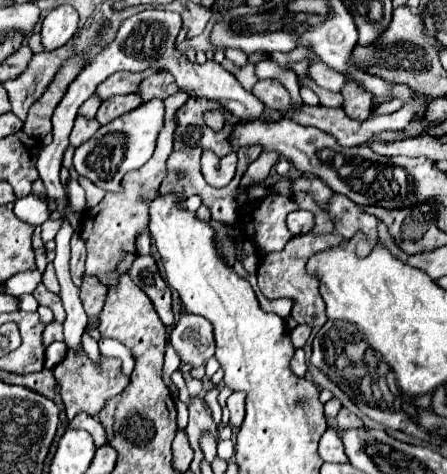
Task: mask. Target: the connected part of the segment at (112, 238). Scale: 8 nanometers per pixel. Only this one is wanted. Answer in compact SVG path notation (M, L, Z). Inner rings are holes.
M179 90L167 98L165 128L159 134L157 148L155 148L155 154L151 156L151 160L147 164L143 164L141 168L125 174L125 178L121 182L121 192L107 192L105 198L97 206L93 206L85 212L85 218L91 218L91 230L81 230L81 238L87 246L87 274L95 276L103 286L115 288L119 282L119 276L127 274L131 264L137 258L137 248L135 248L137 236L149 228L149 210L141 202L141 196L153 198L159 184L167 176L167 158L173 150L173 138L175 138L175 112L187 100L189 100L189 94L185 94L183 90ZM125 254L127 254L127 260L125 260Z

